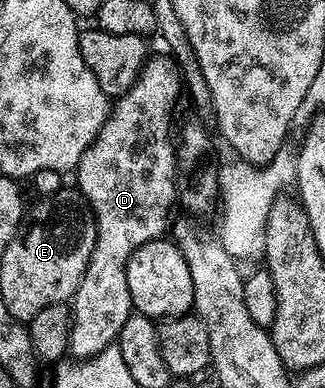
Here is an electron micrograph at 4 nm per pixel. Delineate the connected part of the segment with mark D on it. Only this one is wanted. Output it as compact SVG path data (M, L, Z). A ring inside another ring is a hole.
M152 56L128 90L110 106L98 135L78 163L77 187L95 212L99 234L73 298L69 349L76 358L91 357L118 338L125 319L133 312L127 282L129 259L137 247L160 240L172 224L171 208L177 205L177 145L173 137L171 141L171 112L179 93L181 97L181 70L175 58Z

